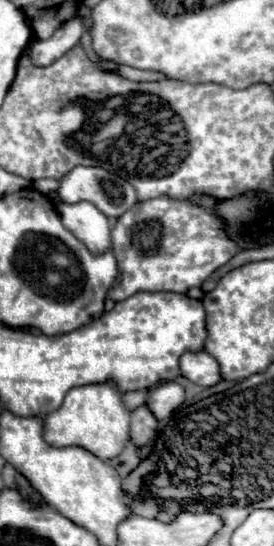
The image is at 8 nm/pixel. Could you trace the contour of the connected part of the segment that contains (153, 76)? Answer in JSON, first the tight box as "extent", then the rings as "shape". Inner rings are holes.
{"extent":[119,66,167,82],"shape":[[[121,66],[119,74],[127,80],[135,80],[135,82],[155,82],[155,80],[163,80],[167,78],[161,72],[153,72],[153,70],[139,70],[139,68],[131,68],[131,66]]]}

